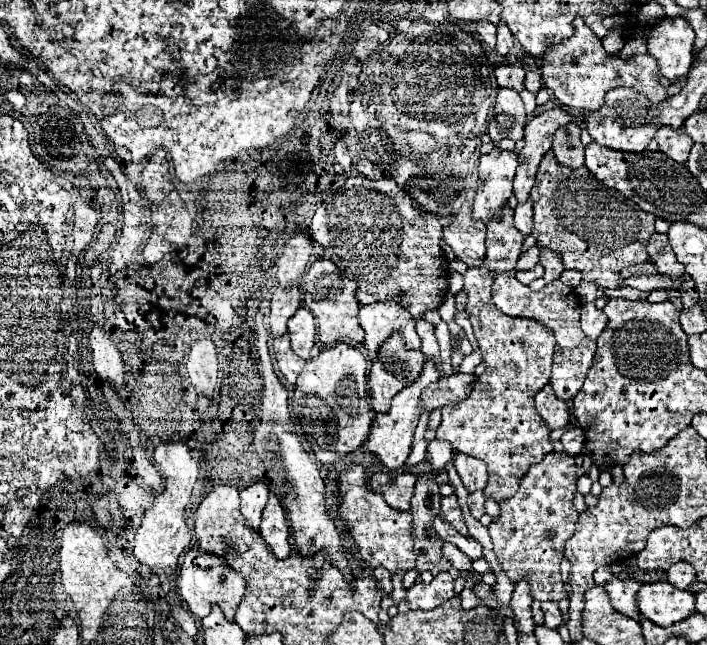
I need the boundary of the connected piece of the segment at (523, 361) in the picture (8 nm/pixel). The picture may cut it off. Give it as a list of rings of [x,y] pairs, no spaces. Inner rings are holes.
[[[506,204],[500,210],[500,218],[490,220],[486,258],[482,266],[468,268],[464,274],[464,292],[468,296],[466,314],[480,344],[486,370],[476,378],[472,392],[464,402],[442,408],[442,424],[436,430],[436,440],[446,440],[456,452],[476,456],[488,464],[488,486],[484,488],[484,496],[494,498],[496,502],[512,496],[528,468],[552,452],[552,442],[548,440],[550,430],[534,408],[534,396],[550,378],[552,360],[542,358],[554,354],[554,332],[542,322],[502,314],[492,304],[490,294],[496,274],[514,270],[518,256],[522,254],[524,236],[514,228],[512,212],[514,210]]]

